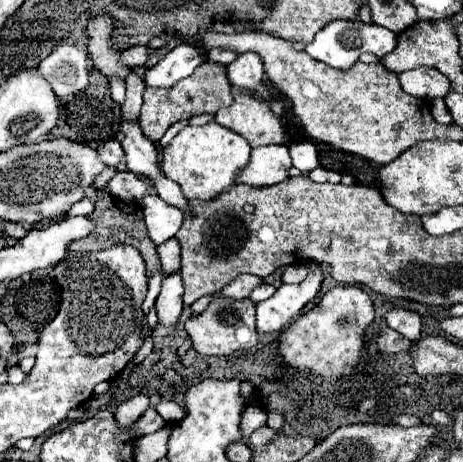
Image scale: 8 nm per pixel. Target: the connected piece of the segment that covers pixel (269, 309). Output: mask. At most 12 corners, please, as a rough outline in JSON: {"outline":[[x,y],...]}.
{"outline":[[310,264],[302,284],[282,284],[256,306],[260,332],[292,324],[320,290],[322,272]]}

